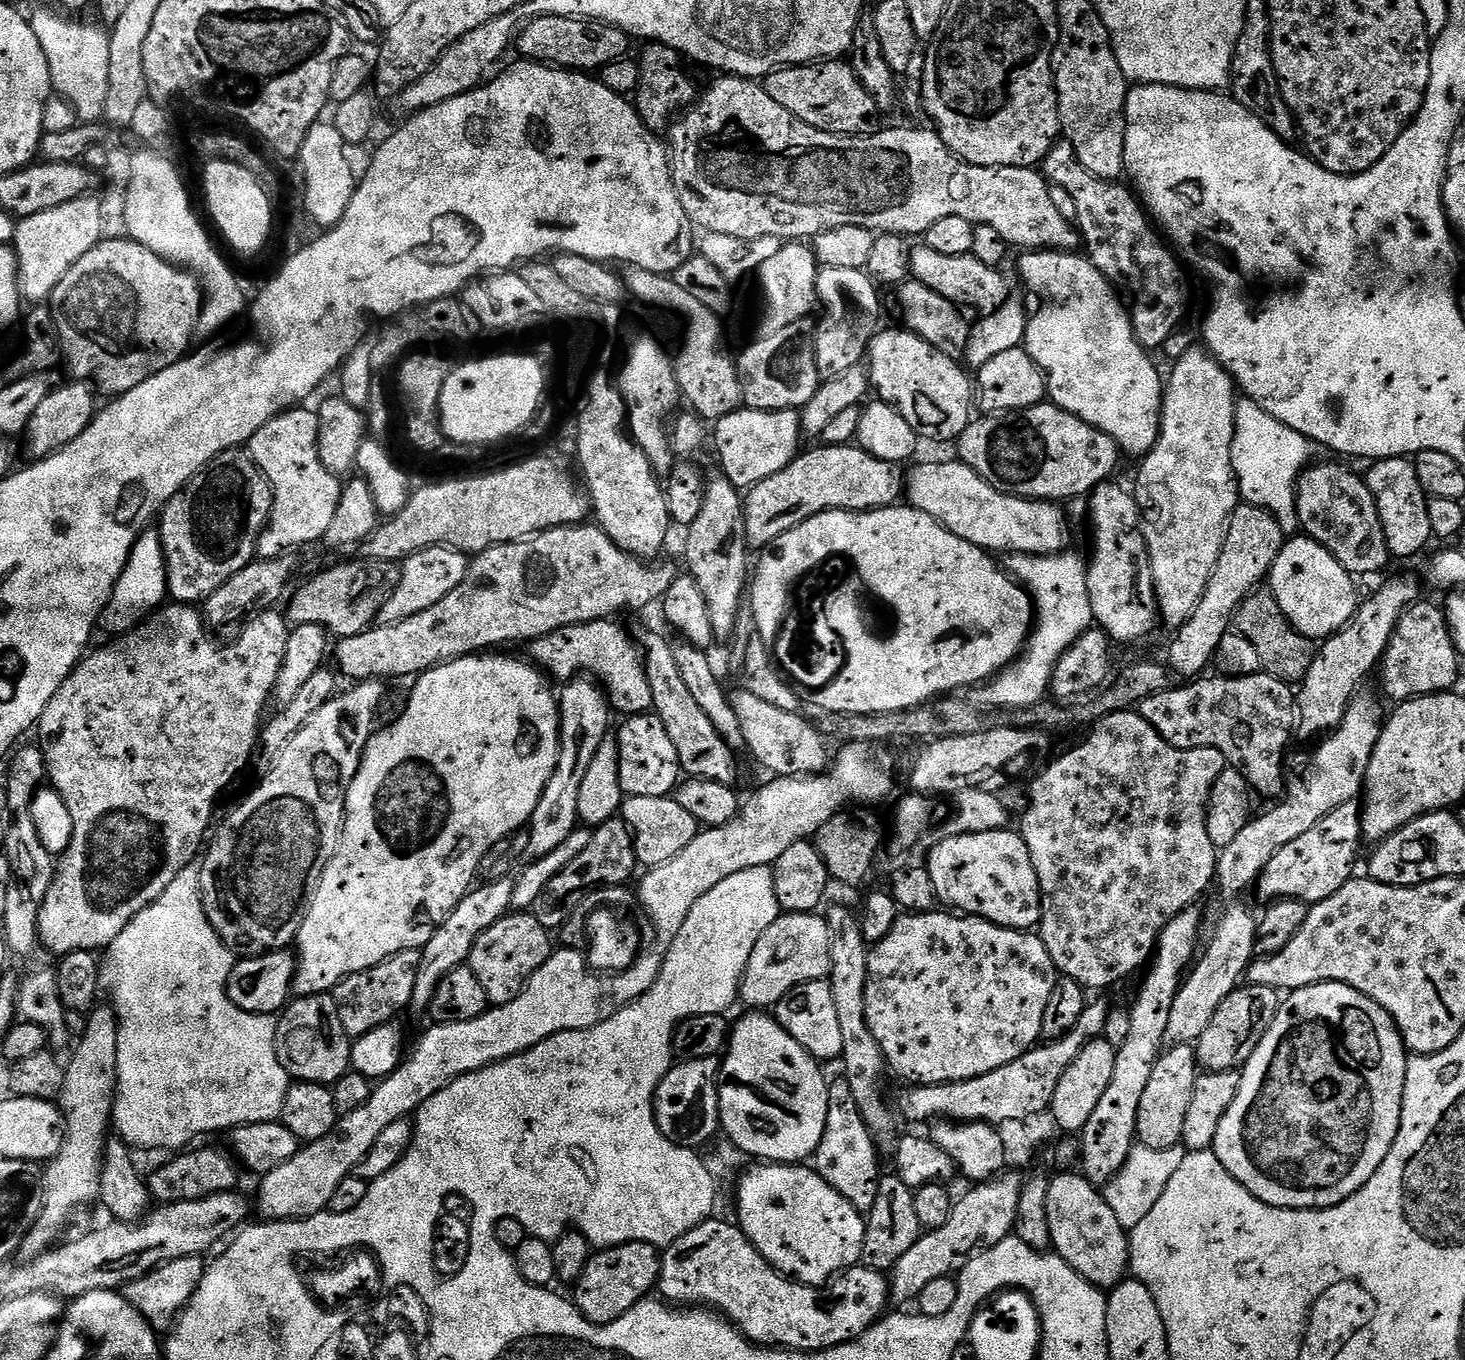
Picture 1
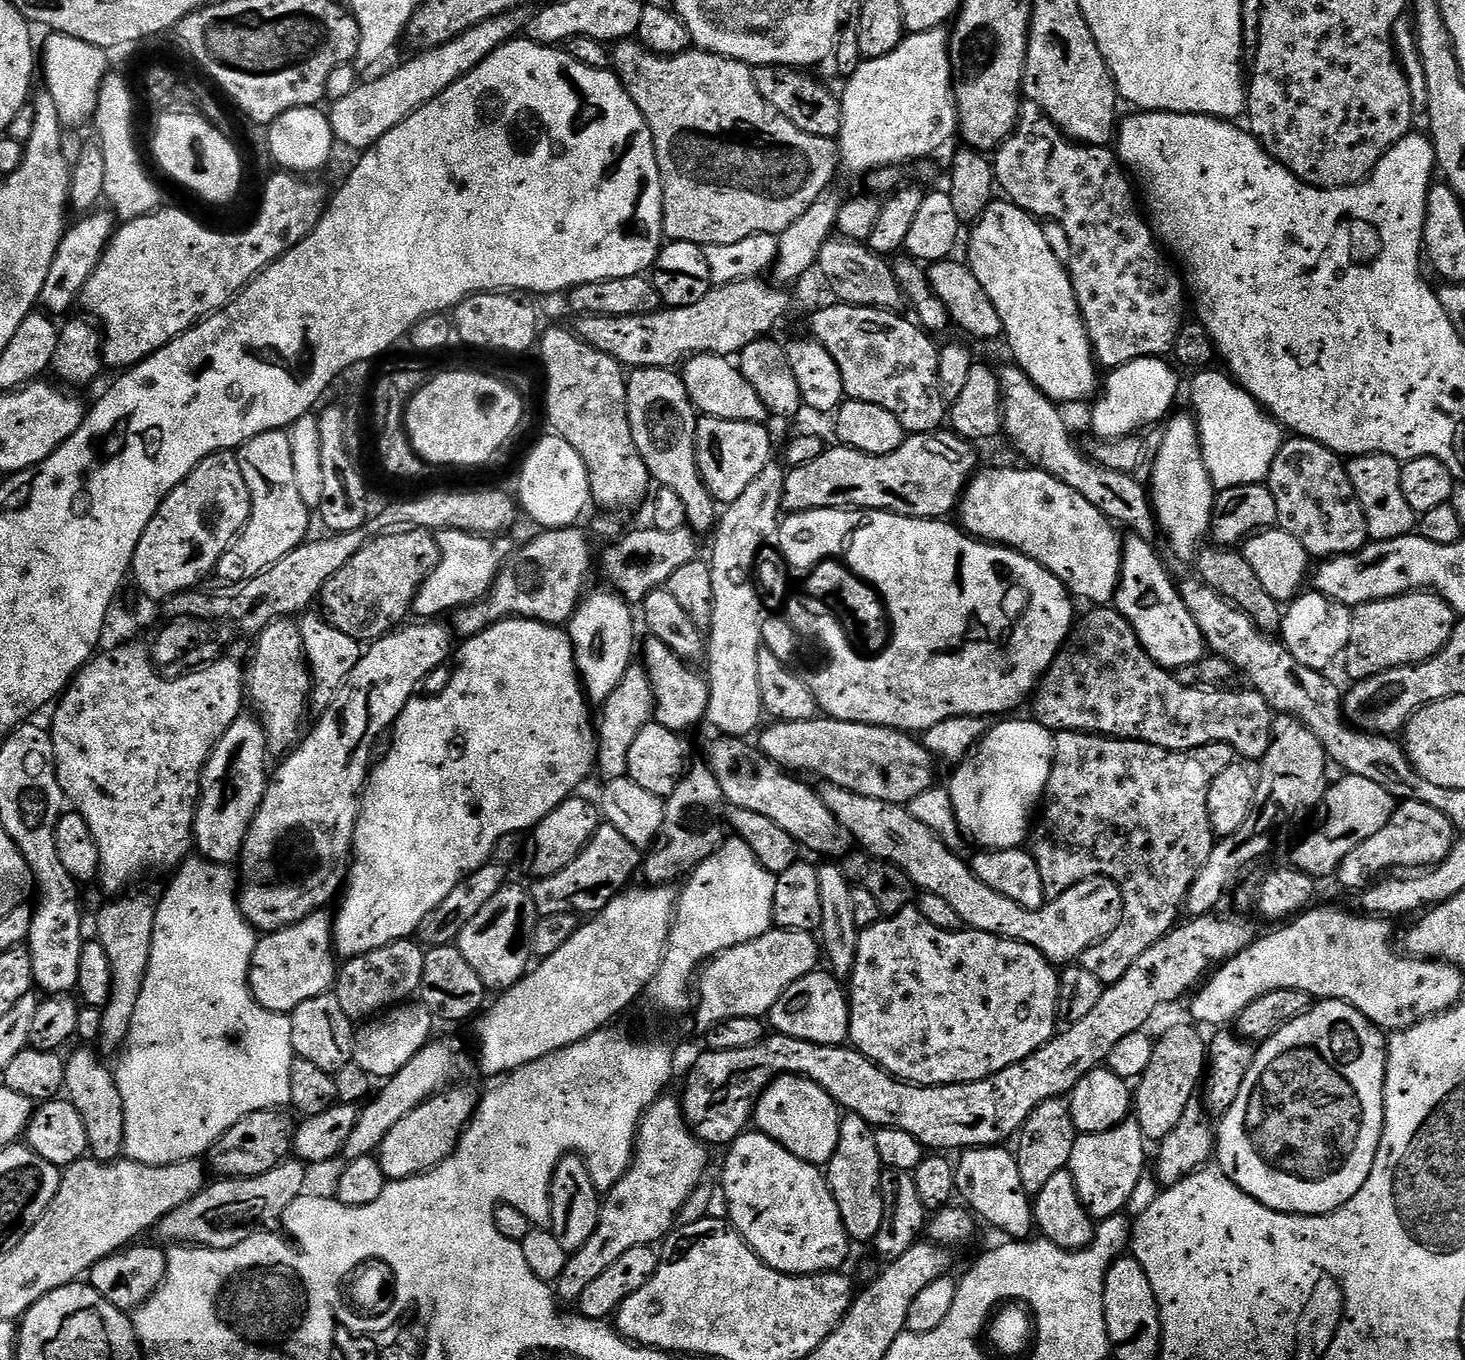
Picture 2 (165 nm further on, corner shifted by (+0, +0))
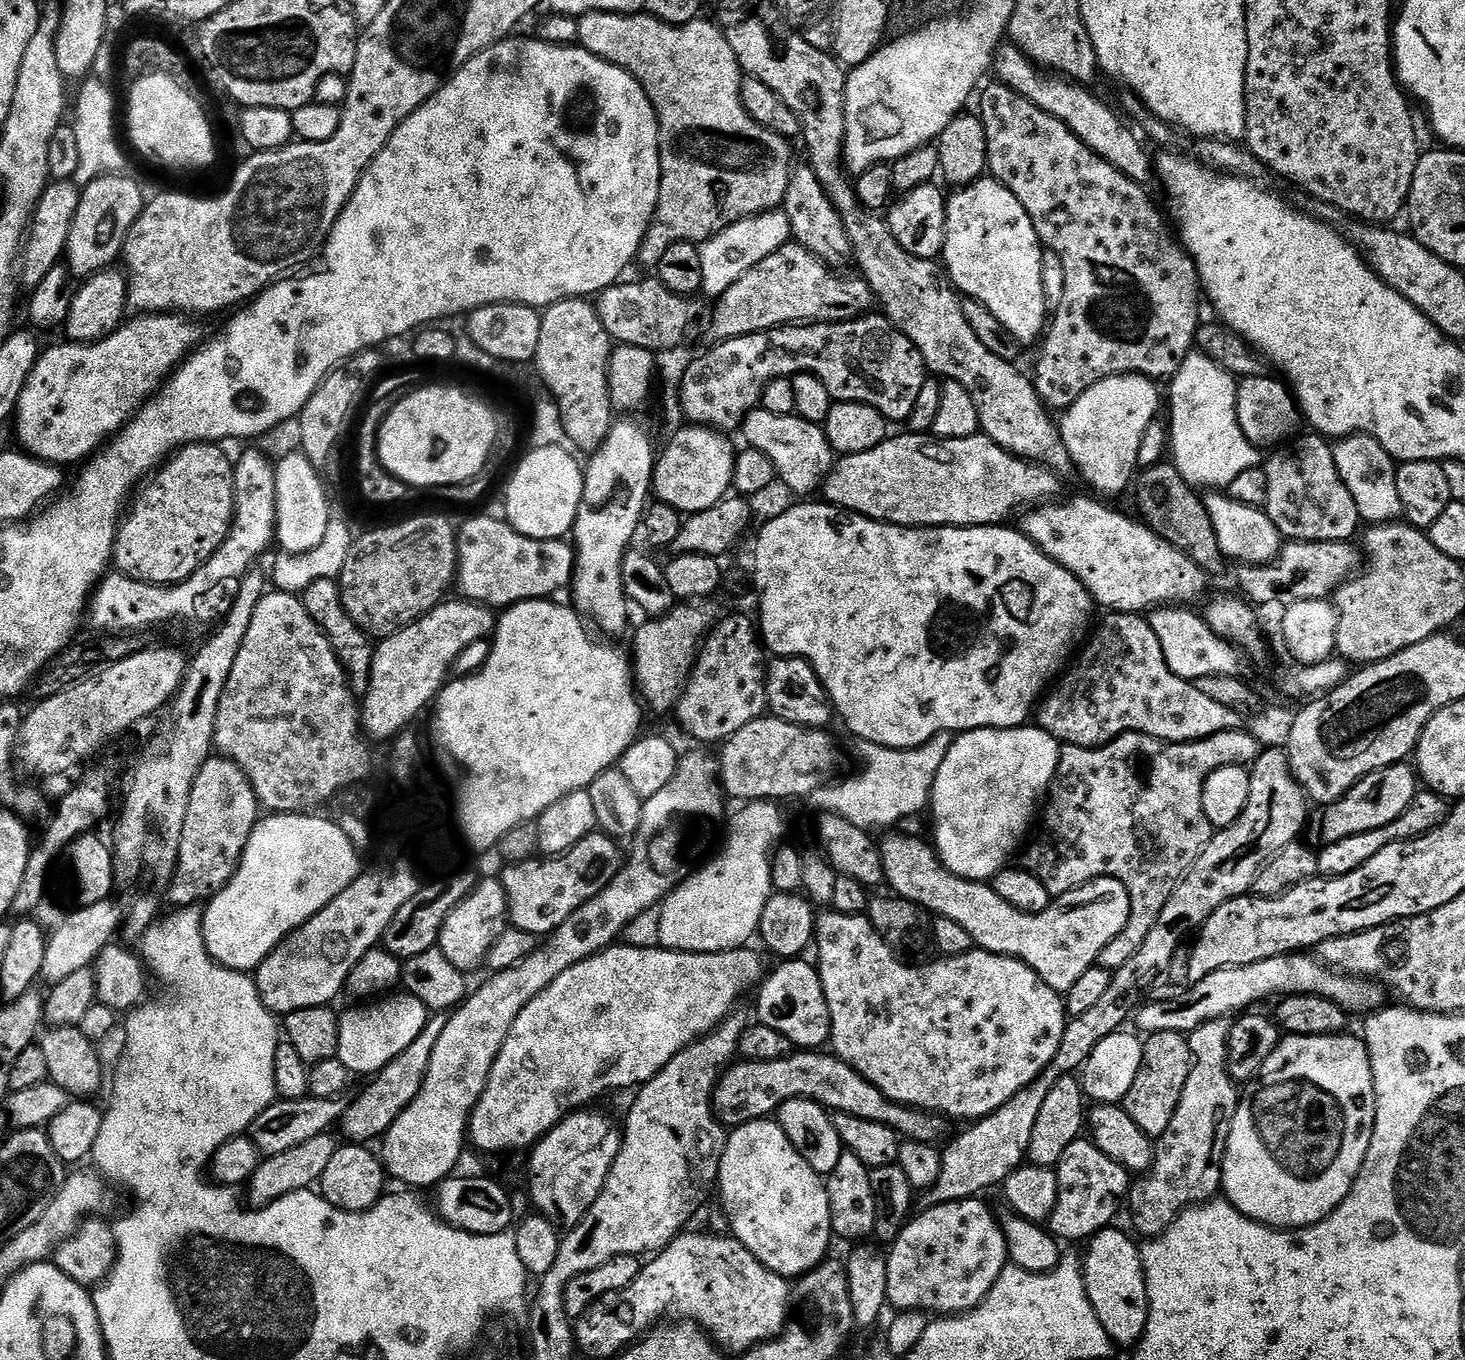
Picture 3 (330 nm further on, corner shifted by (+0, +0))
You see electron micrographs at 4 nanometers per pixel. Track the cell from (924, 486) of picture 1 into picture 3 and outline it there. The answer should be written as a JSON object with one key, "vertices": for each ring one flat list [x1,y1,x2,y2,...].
{"vertices":[[1091,495,1076,496,1065,504,1049,502,1033,507,1023,513,1024,521,1018,524,1019,531,1033,540,1054,562,1061,564,1086,586,1093,601,1109,613,1147,613,1161,606,1192,606,1192,603,1208,588,1209,573,1194,563,1182,550,1162,539,1158,533,1139,519,1131,520,1104,504,1099,504]]}

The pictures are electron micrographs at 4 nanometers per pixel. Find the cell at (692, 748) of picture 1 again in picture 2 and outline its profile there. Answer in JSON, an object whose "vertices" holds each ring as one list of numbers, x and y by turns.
{"vertices":[[723,734,717,737,717,740,708,744,706,766,714,778,718,778,725,801,731,807,754,810,754,814,770,818,770,822,782,826,790,838,797,840,801,849,808,851,809,848,820,856,828,856,824,858,844,858,849,855,854,844,852,836,841,828,838,818,830,814,826,802,815,787,812,789,810,785,803,784,800,781,803,779,797,778,763,754,752,757,743,739]]}

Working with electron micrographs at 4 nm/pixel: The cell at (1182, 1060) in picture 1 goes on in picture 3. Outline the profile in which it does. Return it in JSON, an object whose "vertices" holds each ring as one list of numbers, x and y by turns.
{"vertices":[[1153,1032,1144,1040,1144,1061,1138,1070,1138,1078,1134,1078,1134,1086,1130,1086,1130,1094,1122,1101,1122,1107,1146,1135,1159,1138,1166,1134,1166,1126,1174,1119,1174,1110,1182,1102,1182,1090,1186,1090,1186,1078,1190,1078,1192,1069,1192,1051,1188,1045,1188,1037,1183,1032]]}

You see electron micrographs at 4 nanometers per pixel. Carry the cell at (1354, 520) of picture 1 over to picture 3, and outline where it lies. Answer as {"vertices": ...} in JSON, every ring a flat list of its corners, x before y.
{"vertices":[[1319,434,1311,435,1277,447,1271,453,1273,456,1263,461,1266,474,1266,502,1263,507,1285,541,1351,541,1352,535,1362,528,1358,506,1354,506,1350,490,1346,490,1346,482,1342,482,1338,474,1332,444]]}

